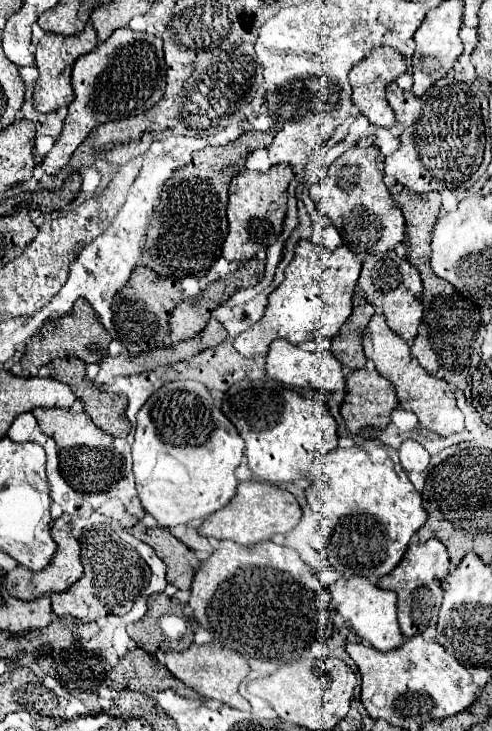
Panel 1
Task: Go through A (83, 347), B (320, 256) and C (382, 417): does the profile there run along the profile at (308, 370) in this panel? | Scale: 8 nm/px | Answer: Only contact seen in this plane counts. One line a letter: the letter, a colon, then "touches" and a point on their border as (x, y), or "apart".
A: apart
B: touches (286, 340)
C: touches (344, 381)

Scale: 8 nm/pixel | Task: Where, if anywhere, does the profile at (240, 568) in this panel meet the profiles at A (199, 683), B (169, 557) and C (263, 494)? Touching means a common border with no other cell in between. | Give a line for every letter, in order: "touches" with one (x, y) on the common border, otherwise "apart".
A: touches (220, 645)
B: touches (193, 578)
C: touches (240, 544)

